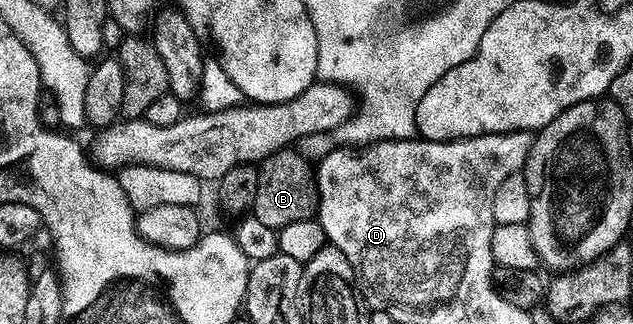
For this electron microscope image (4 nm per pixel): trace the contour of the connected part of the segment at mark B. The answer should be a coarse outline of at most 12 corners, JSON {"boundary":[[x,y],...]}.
{"boundary":[[296,150],[265,157],[251,215],[280,229],[313,219],[314,168]]}

